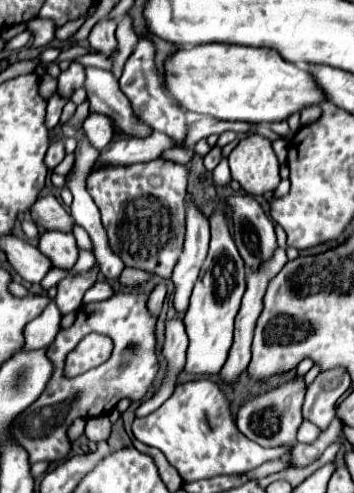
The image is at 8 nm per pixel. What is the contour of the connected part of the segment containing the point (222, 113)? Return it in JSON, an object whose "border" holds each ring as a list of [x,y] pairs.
{"border":[[[224,43],[178,49],[166,61],[166,87],[186,111],[252,125],[280,123],[306,107],[324,103],[322,87],[304,67],[280,59],[272,49]]]}

